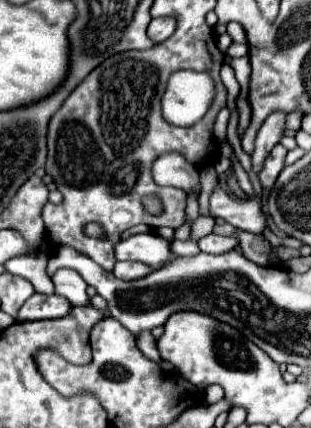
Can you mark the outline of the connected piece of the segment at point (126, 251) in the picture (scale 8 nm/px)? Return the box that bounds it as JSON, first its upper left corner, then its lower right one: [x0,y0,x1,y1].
[114,232,172,268]

